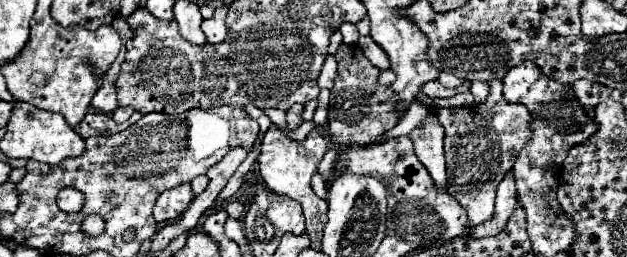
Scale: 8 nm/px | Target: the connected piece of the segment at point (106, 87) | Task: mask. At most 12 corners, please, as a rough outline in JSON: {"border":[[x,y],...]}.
{"border":[[114,66],[92,98],[92,106],[112,114],[116,104]]}

